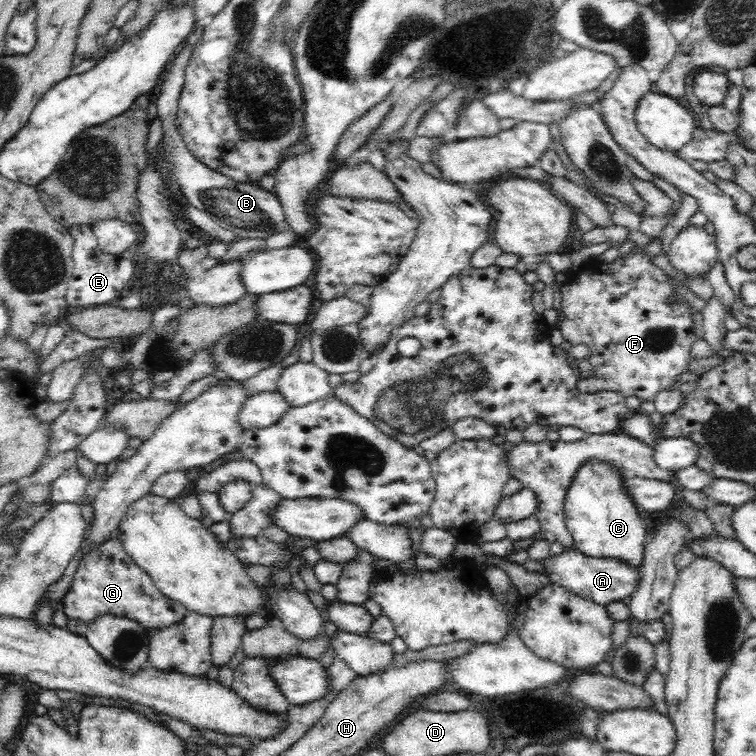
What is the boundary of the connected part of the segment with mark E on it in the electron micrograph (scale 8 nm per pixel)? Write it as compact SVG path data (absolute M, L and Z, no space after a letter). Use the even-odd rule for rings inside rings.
M78 224L70 226L69 233L75 238L73 245L73 275L68 281L65 299L71 309L96 307L115 302L127 292L128 285L134 275L134 260L122 258L116 262L112 255L104 254L97 245L97 236L92 232L91 225Z

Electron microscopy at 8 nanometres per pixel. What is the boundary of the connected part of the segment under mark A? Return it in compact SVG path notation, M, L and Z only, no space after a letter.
M564 550L559 554L549 554L540 561L542 561L542 568L538 572L546 575L552 585L558 585L584 600L590 599L599 605L621 601L626 596L630 596L638 584L639 569L636 567L630 567L628 563L622 563L616 559L592 558L578 550Z

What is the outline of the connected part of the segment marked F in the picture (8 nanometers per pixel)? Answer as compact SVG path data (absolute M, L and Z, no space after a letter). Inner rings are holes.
M635 244L629 253L618 254L612 262L597 259L586 262L560 285L559 292L565 316L559 329L564 341L572 346L584 344L590 349L587 359L592 365L592 377L579 380L580 392L614 392L624 398L636 396L653 402L657 392L671 389L676 376L687 370L690 348L697 340L689 304L668 300L674 288L666 281L666 273L640 252L639 245Z

